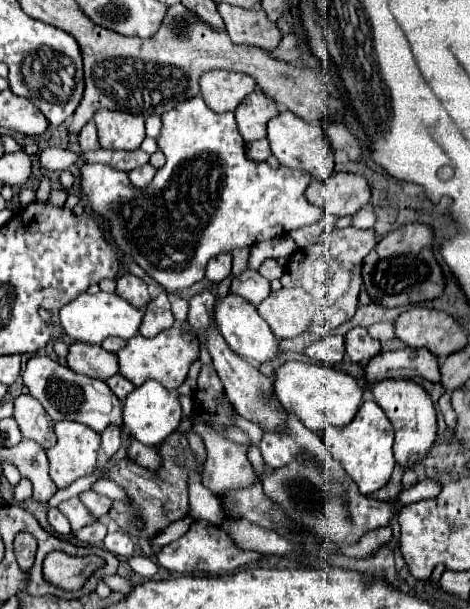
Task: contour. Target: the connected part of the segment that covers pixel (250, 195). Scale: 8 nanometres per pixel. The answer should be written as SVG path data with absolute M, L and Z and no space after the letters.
M200 95L162 115L162 129L156 143L166 157L166 165L156 171L150 187L136 189L132 187L128 173L108 165L86 163L82 167L82 195L88 199L94 213L100 213L110 221L112 239L118 249L130 255L166 289L186 289L196 281L202 281L206 263L220 253L232 253L232 249L242 247L250 249L254 243L318 223L324 215L304 197L304 189L310 183L306 171L288 167L272 169L268 163L248 159L234 113L214 113Z

